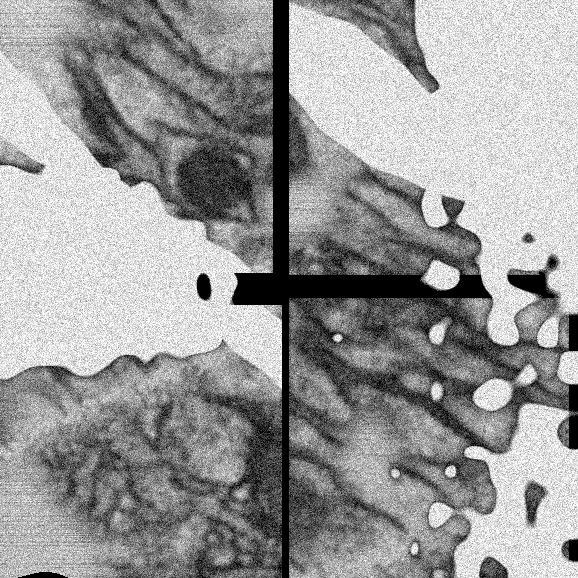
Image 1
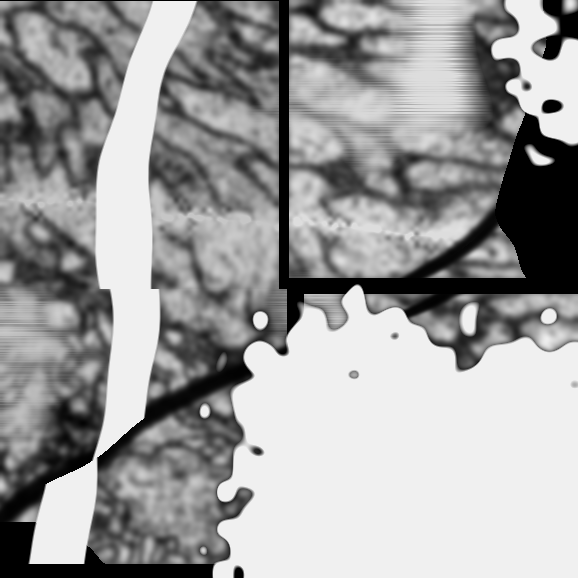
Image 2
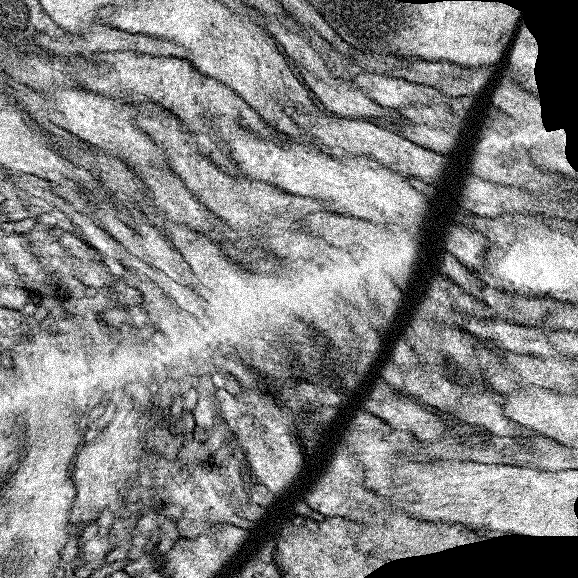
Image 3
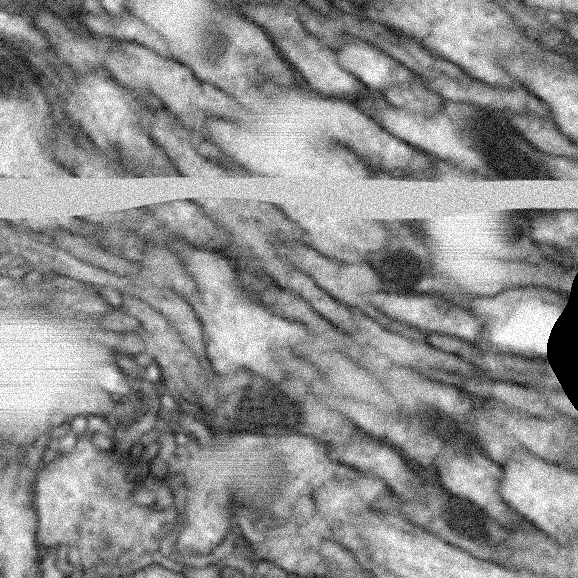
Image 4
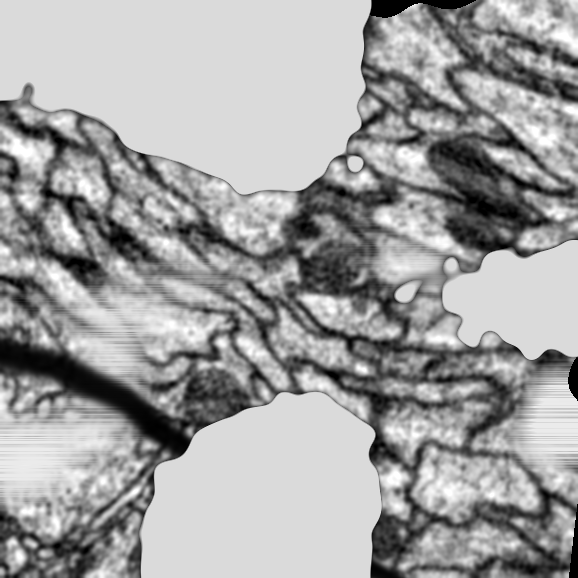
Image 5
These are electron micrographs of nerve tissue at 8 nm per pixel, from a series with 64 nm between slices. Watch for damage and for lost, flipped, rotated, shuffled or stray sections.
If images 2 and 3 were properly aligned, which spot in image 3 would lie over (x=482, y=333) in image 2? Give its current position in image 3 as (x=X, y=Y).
(x=482, y=406)

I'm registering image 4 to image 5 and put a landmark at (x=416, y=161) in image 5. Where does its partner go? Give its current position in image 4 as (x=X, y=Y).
(x=439, y=128)

